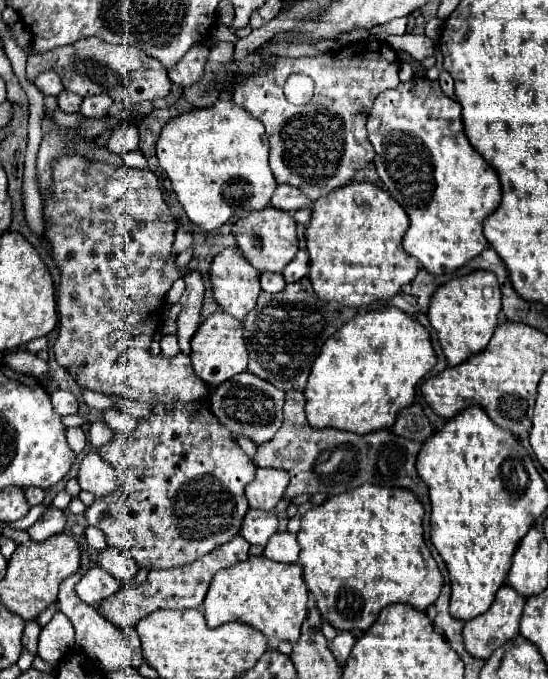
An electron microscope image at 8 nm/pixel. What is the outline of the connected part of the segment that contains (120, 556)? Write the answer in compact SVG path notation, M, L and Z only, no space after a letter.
M118 548L100 550L98 552L98 566L102 570L110 572L120 584L128 584L138 572L136 560L128 552L122 552Z

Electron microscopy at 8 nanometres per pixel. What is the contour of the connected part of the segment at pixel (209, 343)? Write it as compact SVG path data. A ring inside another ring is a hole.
M218 310L212 316L208 316L204 322L200 322L196 334L192 336L192 352L190 352L190 360L192 360L192 368L194 374L198 378L202 378L208 384L222 384L228 378L232 378L238 372L246 370L246 344L244 344L244 328L238 320L234 320L230 314Z

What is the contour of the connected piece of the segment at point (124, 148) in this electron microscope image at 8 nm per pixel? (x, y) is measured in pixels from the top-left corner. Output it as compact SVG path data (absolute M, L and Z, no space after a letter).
M124 124L124 126L114 130L106 148L110 152L116 152L116 154L126 154L130 150L138 150L138 144L140 144L138 128L134 128L132 124Z

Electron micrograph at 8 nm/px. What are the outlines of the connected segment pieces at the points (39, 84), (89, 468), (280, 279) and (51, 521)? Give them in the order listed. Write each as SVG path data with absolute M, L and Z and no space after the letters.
M44 72L44 74L40 74L40 76L34 80L34 84L36 84L36 88L38 88L44 96L58 96L58 94L64 90L64 86L62 86L62 82L60 82L60 76L58 76L56 72Z
M94 452L86 454L80 462L76 480L82 490L92 492L94 496L104 496L106 492L114 492L114 488L118 488L116 472Z
M262 272L260 274L260 284L262 284L262 290L272 292L272 294L274 292L280 292L286 286L284 276L278 274L278 272Z
M50 508L46 510L38 522L34 522L30 528L28 528L28 534L32 540L36 542L42 542L54 534L60 534L66 526L66 514L62 510L56 510L56 508Z

